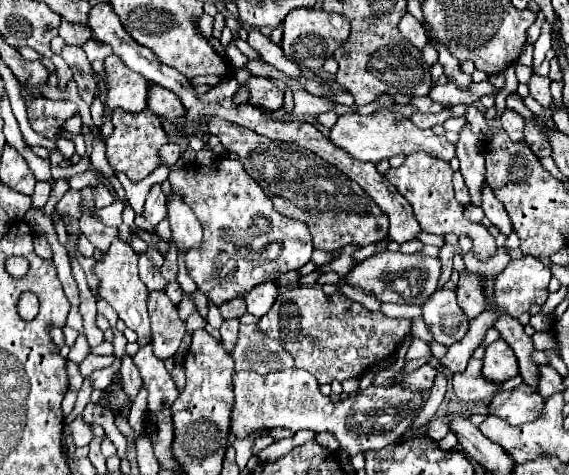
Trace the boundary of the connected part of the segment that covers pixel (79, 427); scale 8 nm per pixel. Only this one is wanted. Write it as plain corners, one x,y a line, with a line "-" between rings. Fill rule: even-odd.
77,417
77,419
69,425
69,429
71,429
71,435
73,435
77,447
83,447
83,445
89,445
89,443
91,443
93,431
91,431
91,427
89,427
81,417

